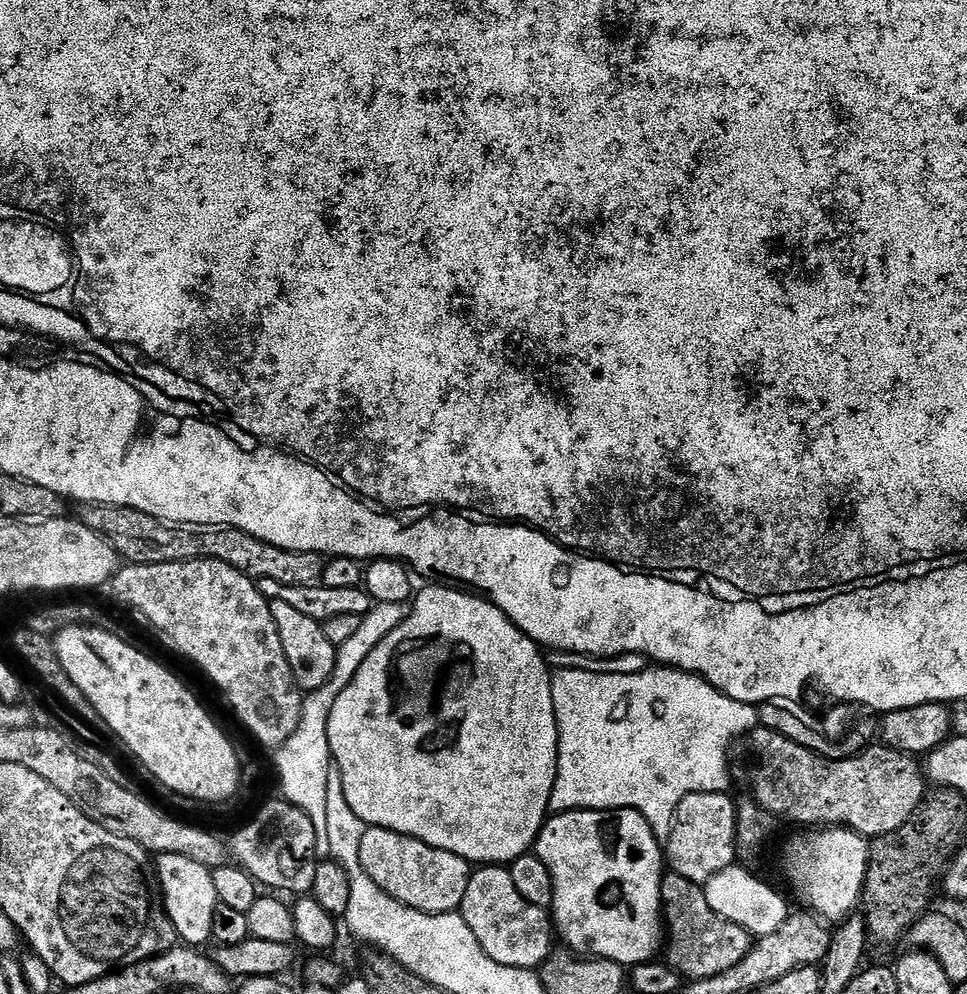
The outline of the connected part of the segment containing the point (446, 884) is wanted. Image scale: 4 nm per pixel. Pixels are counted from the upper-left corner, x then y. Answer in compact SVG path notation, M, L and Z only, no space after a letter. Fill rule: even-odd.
M371 826L365 827L364 833L362 834L362 842L360 843L360 865L366 876L378 885L386 894L390 894L398 902L402 902L408 908L413 908L419 912L454 912L459 909L462 898L466 894L466 886L470 882L472 873L474 871L473 865L469 861L464 860L458 854L450 854L446 850L438 850L434 846L430 846L426 842L421 840L415 840L413 836L403 836L397 832L391 832L385 828L373 828Z

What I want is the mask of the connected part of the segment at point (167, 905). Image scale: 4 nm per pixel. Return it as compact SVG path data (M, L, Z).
M162 854L155 857L154 876L162 893L164 909L177 937L188 946L204 946L200 944L209 943L212 940L214 910L218 903L214 894L212 869L201 866L191 858L182 858L182 854Z

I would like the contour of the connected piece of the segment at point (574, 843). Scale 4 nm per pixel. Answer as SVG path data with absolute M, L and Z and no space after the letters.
M617 808L615 811L605 810L593 812L591 810L569 810L559 814L549 815L536 837L534 853L546 866L553 880L553 900L550 907L550 916L554 921L555 931L565 940L567 947L573 953L584 958L595 958L597 960L609 960L615 964L633 966L645 964L656 956L655 952L662 948L662 909L660 907L660 887L666 875L666 852L661 841L656 839L654 830L642 814L633 808Z

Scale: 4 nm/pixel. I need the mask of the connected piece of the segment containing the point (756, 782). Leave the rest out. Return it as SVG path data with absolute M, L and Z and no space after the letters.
M757 726L751 732L740 736L730 749L728 767L733 781L745 788L747 795L761 808L771 812L773 817L785 816L797 820L800 826L835 826L848 828L865 838L885 836L901 828L910 814L918 810L926 795L926 772L917 757L907 752L895 752L893 748L869 746L863 752L848 756L844 760L828 760L825 756L790 742L790 738L780 736L774 730Z

